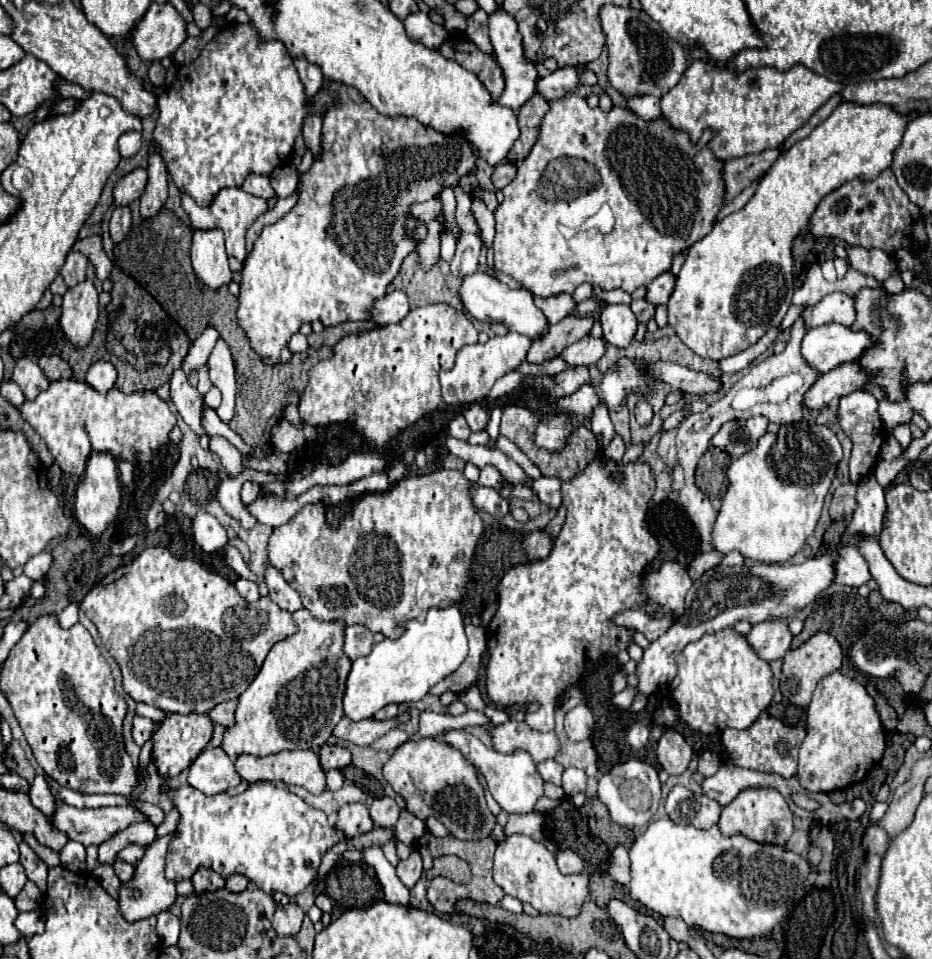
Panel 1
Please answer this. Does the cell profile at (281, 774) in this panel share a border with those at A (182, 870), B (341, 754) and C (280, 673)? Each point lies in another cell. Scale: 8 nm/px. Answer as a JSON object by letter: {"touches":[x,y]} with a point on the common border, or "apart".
{"A":{"touches":[266,781]},"B":{"touches":[320,763]},"C":{"touches":[271,754]}}

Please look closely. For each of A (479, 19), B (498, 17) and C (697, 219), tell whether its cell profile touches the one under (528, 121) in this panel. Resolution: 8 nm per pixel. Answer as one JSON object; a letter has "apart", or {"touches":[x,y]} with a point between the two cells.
{"A":"apart","B":{"touches":[525,102]},"C":{"touches":[537,136]}}

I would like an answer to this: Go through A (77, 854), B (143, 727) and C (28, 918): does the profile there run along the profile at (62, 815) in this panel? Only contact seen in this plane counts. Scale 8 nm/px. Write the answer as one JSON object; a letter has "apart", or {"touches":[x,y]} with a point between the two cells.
{"A":{"touches":[78,842]},"B":"apart","C":"apart"}

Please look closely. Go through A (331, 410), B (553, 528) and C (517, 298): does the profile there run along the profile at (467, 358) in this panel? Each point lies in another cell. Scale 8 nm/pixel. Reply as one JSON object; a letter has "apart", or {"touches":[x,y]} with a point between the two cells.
{"A":{"touches":[450,369]},"B":"apart","C":{"touches":[521,334]}}

